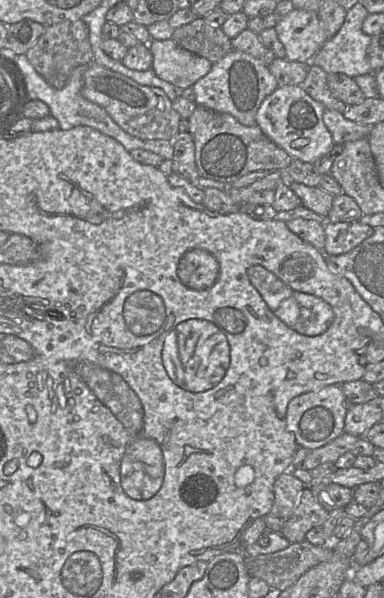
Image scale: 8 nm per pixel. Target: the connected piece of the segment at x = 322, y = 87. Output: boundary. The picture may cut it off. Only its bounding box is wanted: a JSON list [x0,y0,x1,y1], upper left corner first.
[300,64,349,113]

